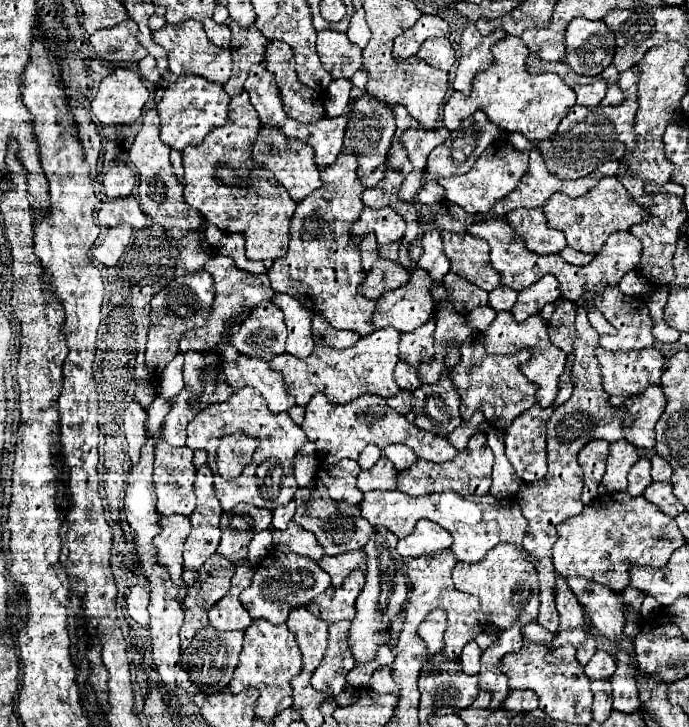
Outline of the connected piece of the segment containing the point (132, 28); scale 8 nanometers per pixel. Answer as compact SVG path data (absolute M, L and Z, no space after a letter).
M126 18L122 24L110 30L98 30L90 36L90 42L98 56L114 62L140 62L148 52L136 40L136 22Z

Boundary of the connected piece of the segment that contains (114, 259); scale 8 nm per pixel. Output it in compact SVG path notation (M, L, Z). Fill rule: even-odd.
M120 224L120 226L110 228L106 232L104 240L94 246L94 258L104 266L116 266L132 232L134 232L134 228L128 224Z

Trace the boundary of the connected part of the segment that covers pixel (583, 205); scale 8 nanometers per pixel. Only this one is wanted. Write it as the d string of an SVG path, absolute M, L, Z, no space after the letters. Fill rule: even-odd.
M616 176L602 178L596 188L580 198L570 198L566 194L554 194L546 206L544 214L548 218L548 226L566 234L566 242L570 248L586 254L598 254L606 242L606 238L618 230L628 230L632 224L648 218L642 206L638 206L626 188L618 182Z

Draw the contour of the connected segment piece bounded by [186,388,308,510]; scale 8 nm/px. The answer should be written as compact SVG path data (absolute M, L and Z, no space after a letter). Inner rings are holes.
M240 388L230 396L230 400L222 404L210 404L208 408L196 414L196 418L188 424L186 430L188 430L186 446L192 450L202 448L208 452L208 466L214 472L214 490L216 490L216 498L222 504L222 510L232 510L240 502L274 510L276 506L288 504L294 498L298 484L294 478L292 462L296 452L304 446L308 438L304 430L292 422L288 412L272 414L256 388ZM238 430L244 430L246 434L258 438L260 444L252 456L252 462L244 468L240 478L228 480L228 478L222 478L216 470L216 448L222 436L238 432Z

